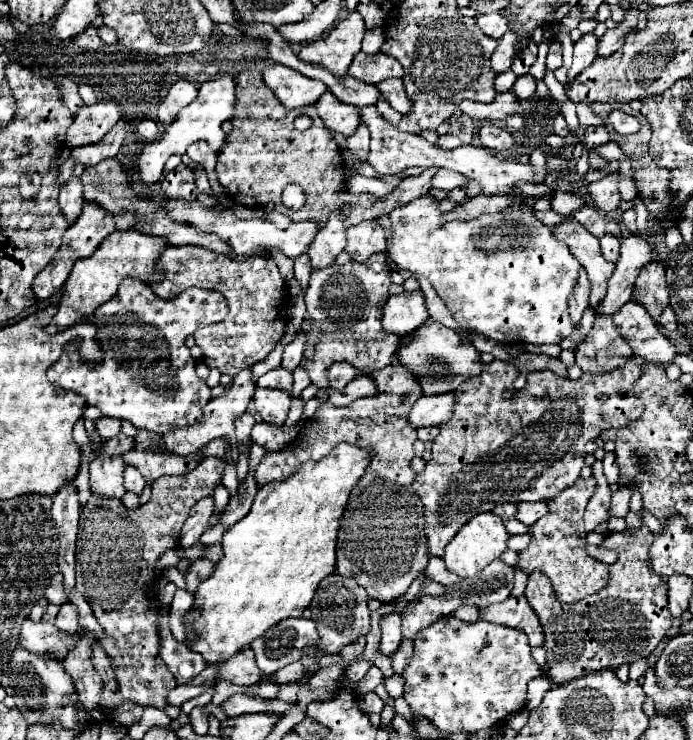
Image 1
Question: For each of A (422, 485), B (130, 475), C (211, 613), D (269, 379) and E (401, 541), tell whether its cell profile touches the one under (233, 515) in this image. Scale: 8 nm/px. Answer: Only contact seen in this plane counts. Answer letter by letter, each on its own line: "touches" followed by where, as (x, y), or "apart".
A: apart
B: apart
C: touches (249, 509)
D: apart
E: touches (256, 481)

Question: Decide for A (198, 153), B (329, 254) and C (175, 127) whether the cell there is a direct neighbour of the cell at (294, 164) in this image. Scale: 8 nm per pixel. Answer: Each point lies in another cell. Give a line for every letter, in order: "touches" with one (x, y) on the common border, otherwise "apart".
A: touches (215, 163)
B: touches (334, 210)
C: touches (236, 97)

